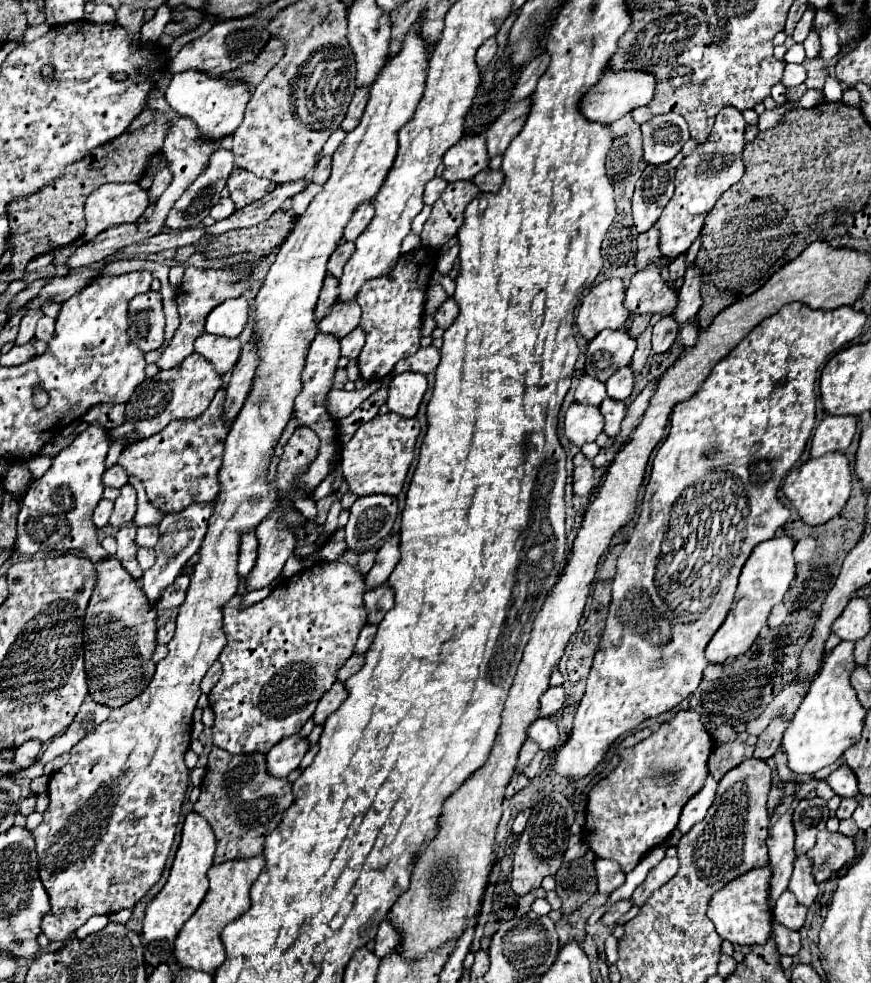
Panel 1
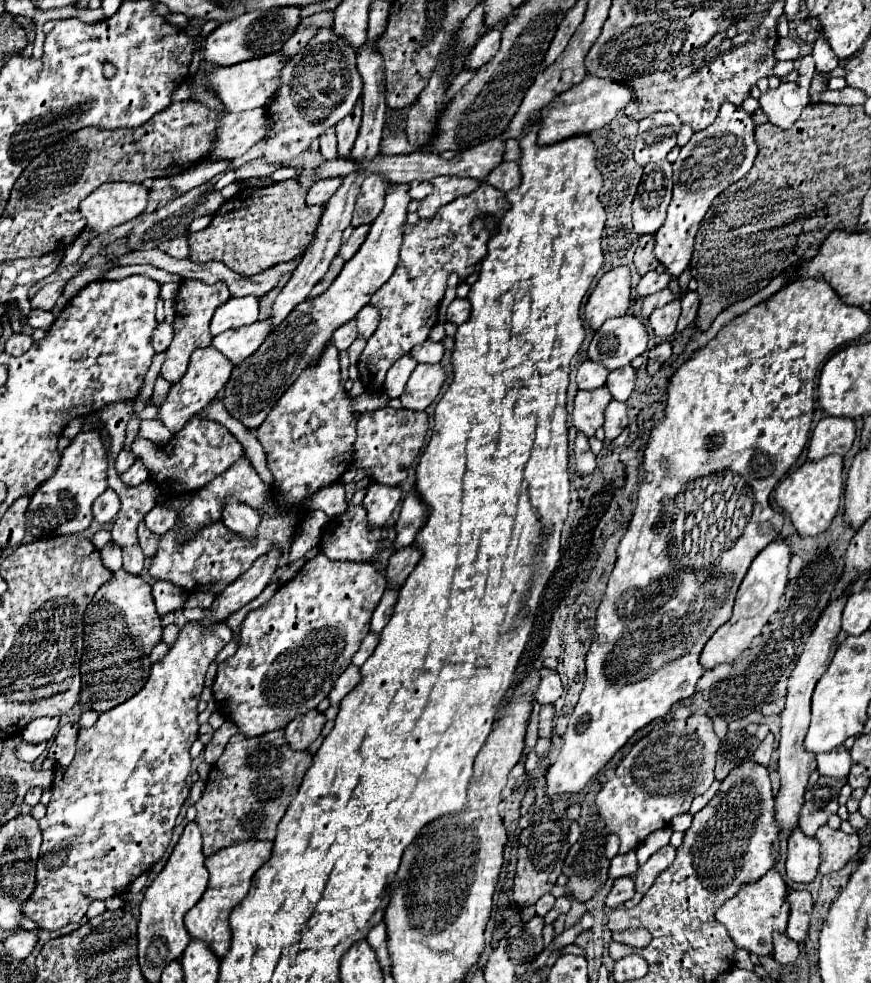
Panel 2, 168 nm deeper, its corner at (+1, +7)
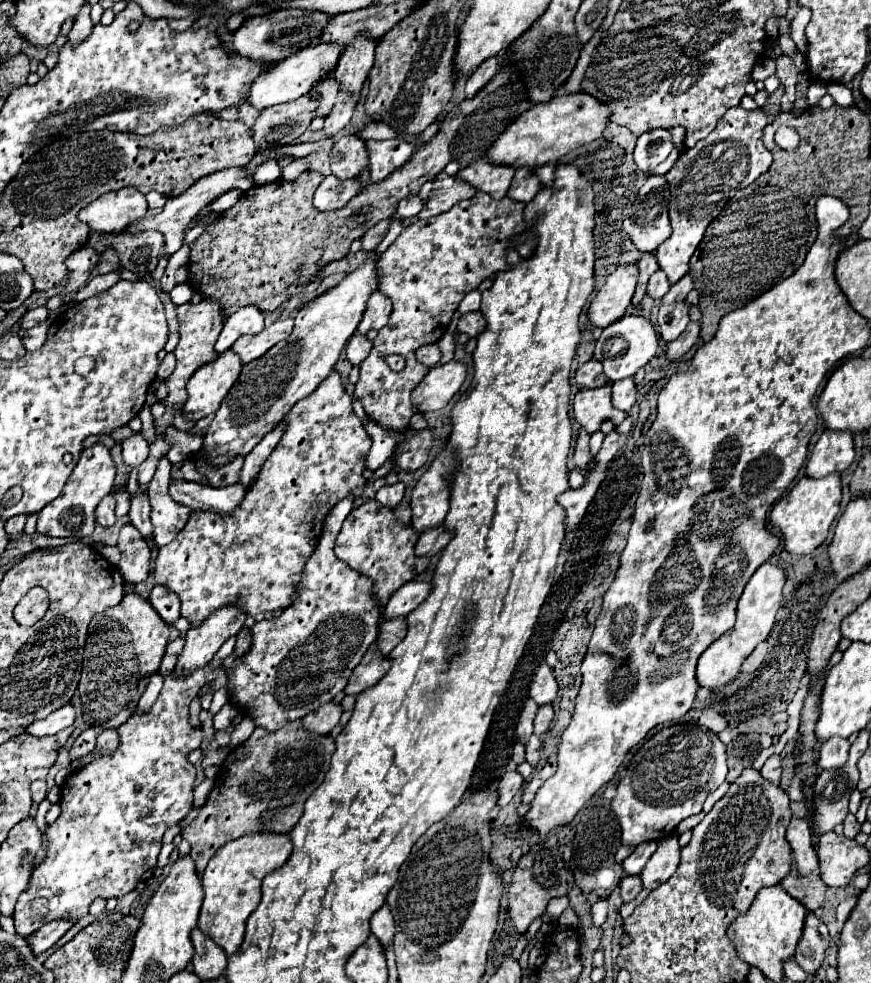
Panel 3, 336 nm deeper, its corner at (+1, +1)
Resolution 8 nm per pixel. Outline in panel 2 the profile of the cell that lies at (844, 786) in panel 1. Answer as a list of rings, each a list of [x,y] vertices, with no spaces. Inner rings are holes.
[[[840,745],[838,749],[832,749],[830,753],[818,753],[816,755],[816,761],[818,761],[818,773],[820,775],[826,775],[826,777],[836,777],[836,779],[842,779],[850,773],[850,751]]]

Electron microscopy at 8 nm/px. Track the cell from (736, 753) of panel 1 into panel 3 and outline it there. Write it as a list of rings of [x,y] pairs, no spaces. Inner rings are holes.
[[[736,735],[734,741],[726,747],[726,755],[728,755],[728,783],[734,783],[736,777],[746,769],[752,767],[752,763],[756,761],[756,757],[760,755],[762,747],[758,743],[758,735]]]

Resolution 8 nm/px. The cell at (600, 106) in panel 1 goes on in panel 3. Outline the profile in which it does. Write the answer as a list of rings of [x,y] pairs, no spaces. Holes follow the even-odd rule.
[[[568,93],[552,97],[548,103],[538,103],[522,113],[490,147],[488,157],[492,163],[506,163],[514,167],[534,167],[544,163],[556,163],[566,153],[600,139],[610,123],[610,107],[594,99],[592,95]]]

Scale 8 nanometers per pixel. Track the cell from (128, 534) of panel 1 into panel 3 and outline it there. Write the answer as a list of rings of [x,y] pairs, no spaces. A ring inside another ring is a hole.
[[[130,523],[120,529],[118,549],[122,553],[118,569],[124,581],[130,585],[138,585],[140,581],[144,581],[150,571],[150,547],[142,539],[140,531],[134,529]]]

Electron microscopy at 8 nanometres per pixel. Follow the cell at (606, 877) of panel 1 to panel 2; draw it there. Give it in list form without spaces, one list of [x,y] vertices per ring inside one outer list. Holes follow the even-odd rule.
[[[636,849],[624,853],[624,855],[616,855],[610,861],[610,877],[618,879],[618,877],[626,877],[626,875],[634,875],[638,869],[638,857],[636,857]]]

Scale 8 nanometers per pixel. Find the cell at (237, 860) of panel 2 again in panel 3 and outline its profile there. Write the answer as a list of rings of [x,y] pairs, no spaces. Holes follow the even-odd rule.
[[[244,835],[242,839],[230,841],[216,851],[208,861],[202,883],[204,883],[204,903],[198,917],[198,929],[218,943],[226,955],[236,953],[244,939],[244,925],[248,915],[260,903],[260,883],[262,879],[278,869],[290,857],[292,843],[288,835]]]

